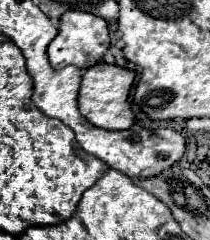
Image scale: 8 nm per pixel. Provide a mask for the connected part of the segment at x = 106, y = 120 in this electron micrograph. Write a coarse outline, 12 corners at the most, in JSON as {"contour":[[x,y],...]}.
{"contour":[[99,64],[83,74],[79,110],[97,128],[129,130],[135,72]]}

